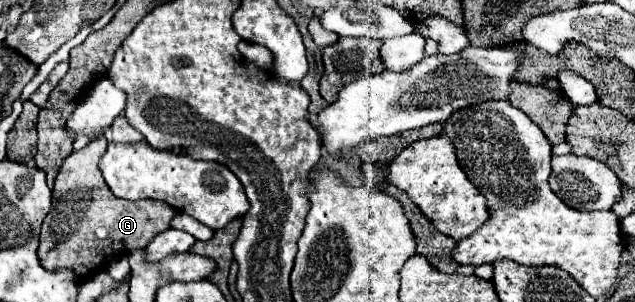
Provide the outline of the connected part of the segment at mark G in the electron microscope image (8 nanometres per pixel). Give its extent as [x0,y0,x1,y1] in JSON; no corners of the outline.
[38,138,176,282]

